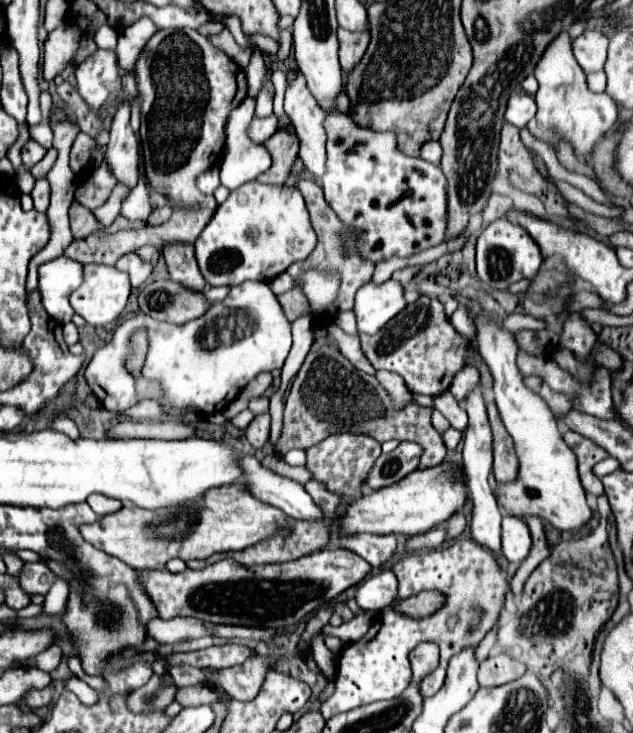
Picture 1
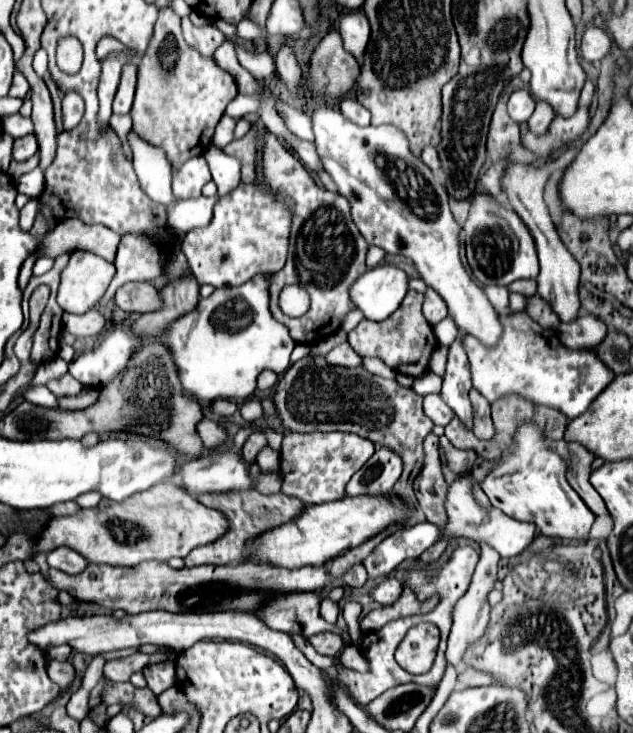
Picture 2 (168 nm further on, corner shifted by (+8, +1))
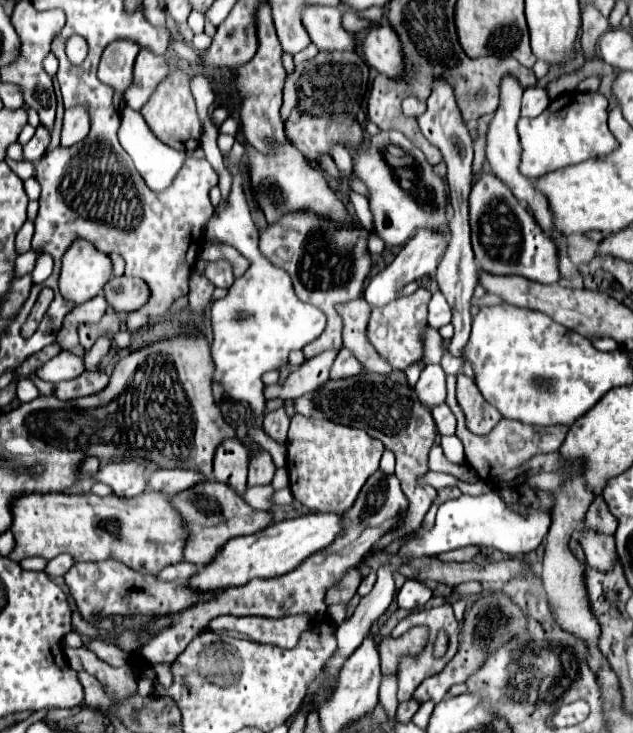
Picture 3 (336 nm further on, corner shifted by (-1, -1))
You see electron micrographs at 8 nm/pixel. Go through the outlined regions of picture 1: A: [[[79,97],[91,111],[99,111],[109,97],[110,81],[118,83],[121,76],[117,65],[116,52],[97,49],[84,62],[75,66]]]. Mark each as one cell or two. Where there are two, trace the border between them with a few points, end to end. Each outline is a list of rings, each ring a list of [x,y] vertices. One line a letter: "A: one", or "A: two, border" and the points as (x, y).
A: one

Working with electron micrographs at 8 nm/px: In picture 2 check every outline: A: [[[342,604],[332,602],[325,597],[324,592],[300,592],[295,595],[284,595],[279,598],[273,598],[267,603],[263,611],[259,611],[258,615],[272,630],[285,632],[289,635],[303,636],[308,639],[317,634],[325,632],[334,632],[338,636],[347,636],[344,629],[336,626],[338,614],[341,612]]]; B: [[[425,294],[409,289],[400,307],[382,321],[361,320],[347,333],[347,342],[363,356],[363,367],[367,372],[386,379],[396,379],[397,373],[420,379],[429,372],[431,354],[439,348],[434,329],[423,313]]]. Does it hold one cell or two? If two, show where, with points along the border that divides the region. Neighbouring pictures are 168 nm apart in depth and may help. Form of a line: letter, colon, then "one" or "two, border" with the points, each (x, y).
A: two, border (324, 596), (320, 600), (318, 611), (323, 619), (330, 623), (335, 623)
B: two, border (363, 357), (370, 356), (381, 359), (397, 372)

